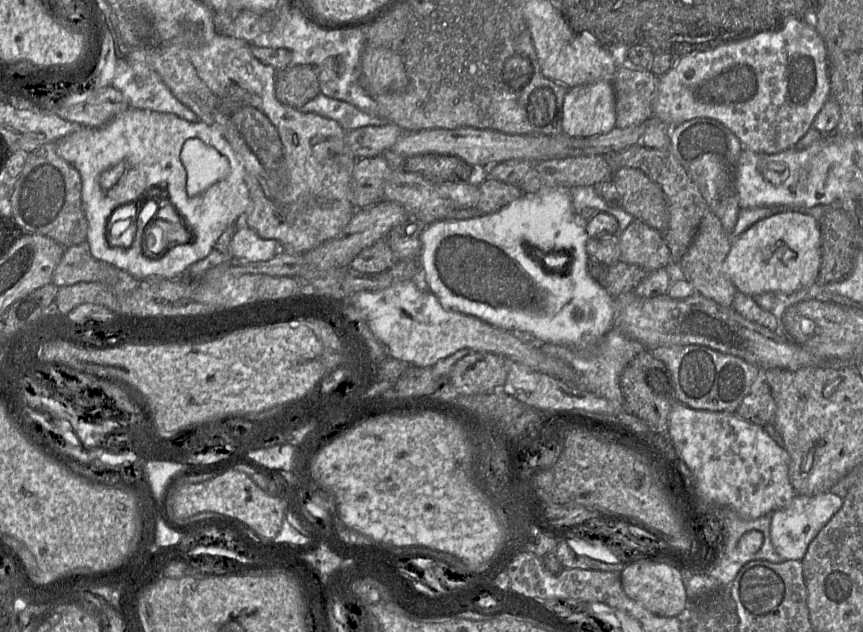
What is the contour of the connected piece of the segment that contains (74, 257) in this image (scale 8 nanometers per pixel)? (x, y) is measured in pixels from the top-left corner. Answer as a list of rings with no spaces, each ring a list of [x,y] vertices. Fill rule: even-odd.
[[[86,242],[74,245],[65,248],[64,255],[54,270],[51,283],[60,288],[79,282],[105,280],[108,278],[108,266],[113,265],[92,257]]]

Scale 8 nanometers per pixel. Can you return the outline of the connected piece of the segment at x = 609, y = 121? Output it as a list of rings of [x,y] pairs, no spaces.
[[[610,80],[568,88],[563,104],[564,134],[593,137],[615,127],[615,93]]]

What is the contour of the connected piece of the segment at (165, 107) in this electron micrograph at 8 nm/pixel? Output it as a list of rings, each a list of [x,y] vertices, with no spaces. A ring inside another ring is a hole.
[[[117,57],[117,68],[111,86],[122,93],[130,108],[170,113],[189,122],[200,121],[144,62],[120,60]]]

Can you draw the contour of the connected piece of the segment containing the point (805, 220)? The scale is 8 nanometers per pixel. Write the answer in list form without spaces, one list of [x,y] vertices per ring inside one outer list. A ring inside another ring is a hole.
[[[785,211],[753,224],[735,239],[724,271],[737,291],[749,296],[765,292],[790,294],[817,282],[820,269],[820,223],[801,211]]]

